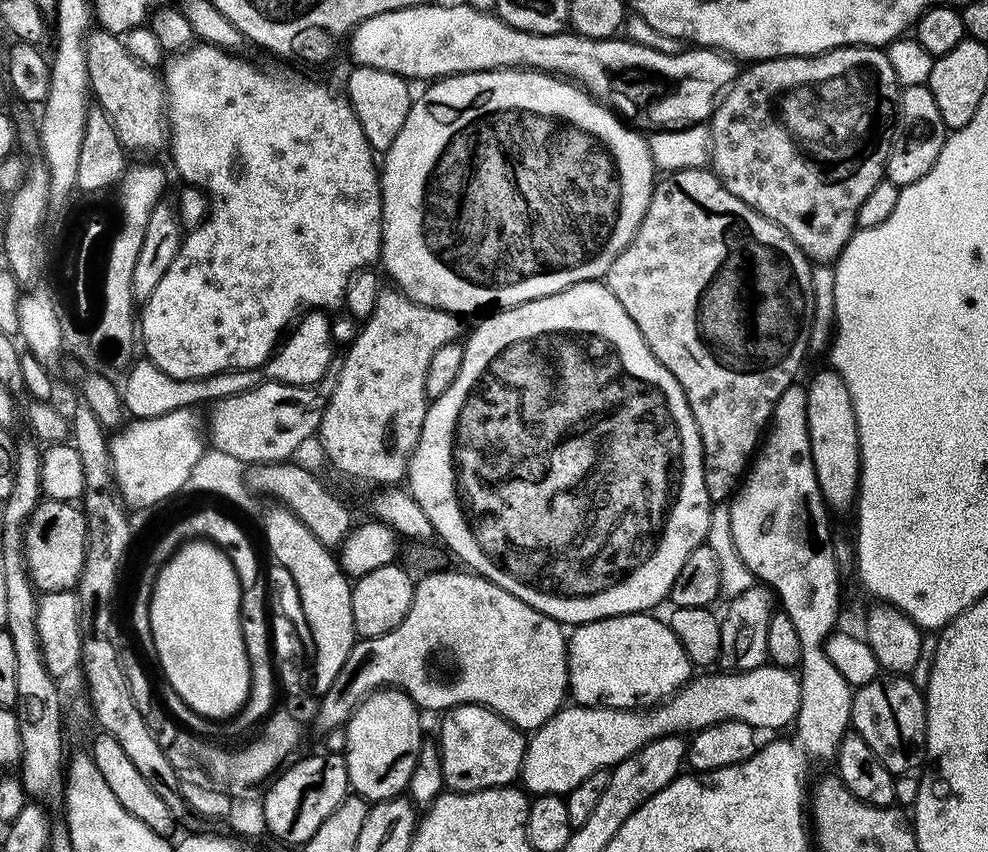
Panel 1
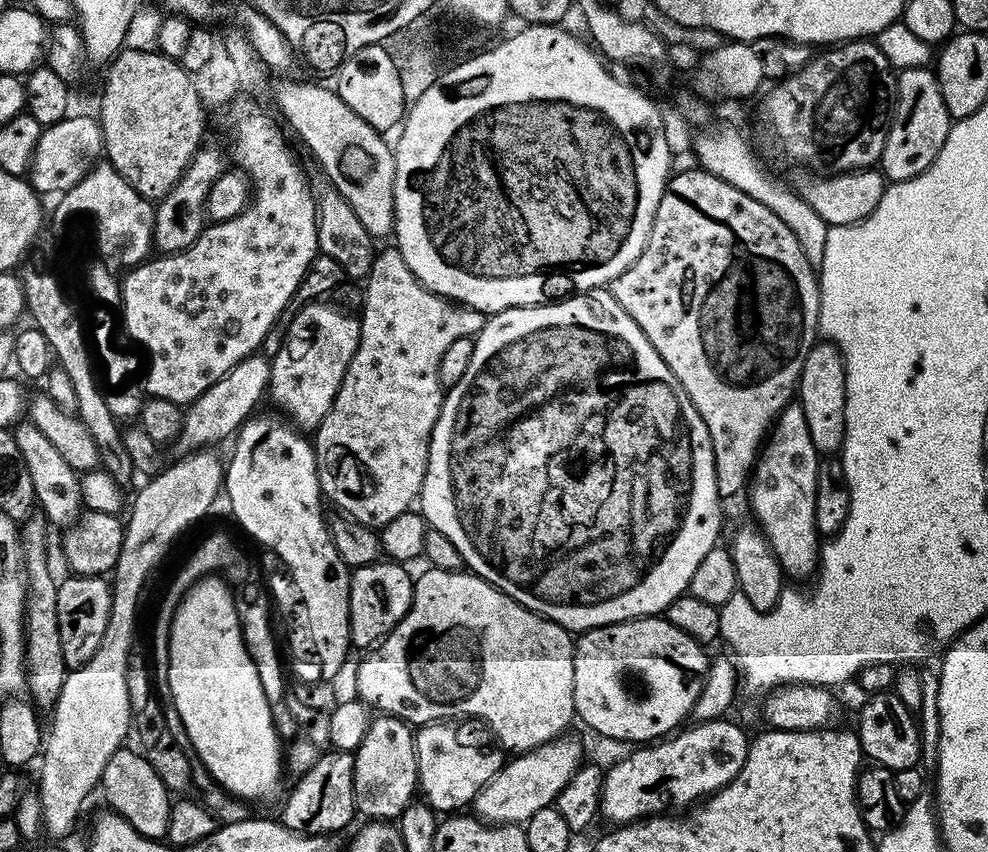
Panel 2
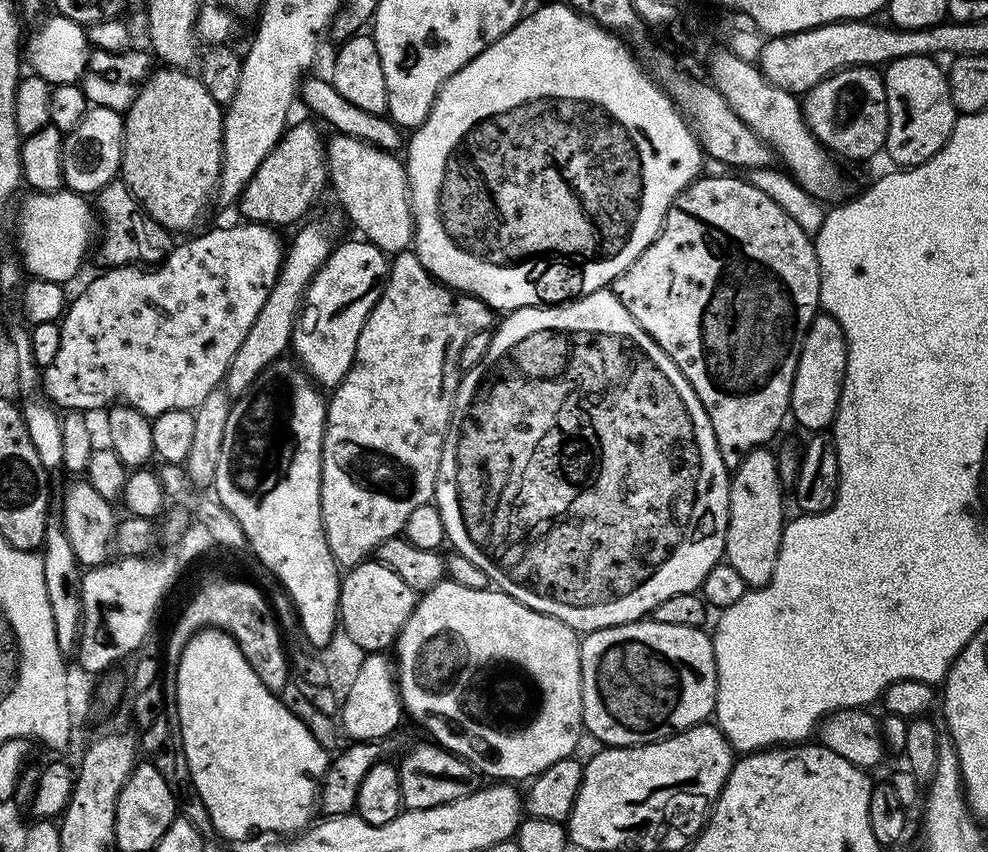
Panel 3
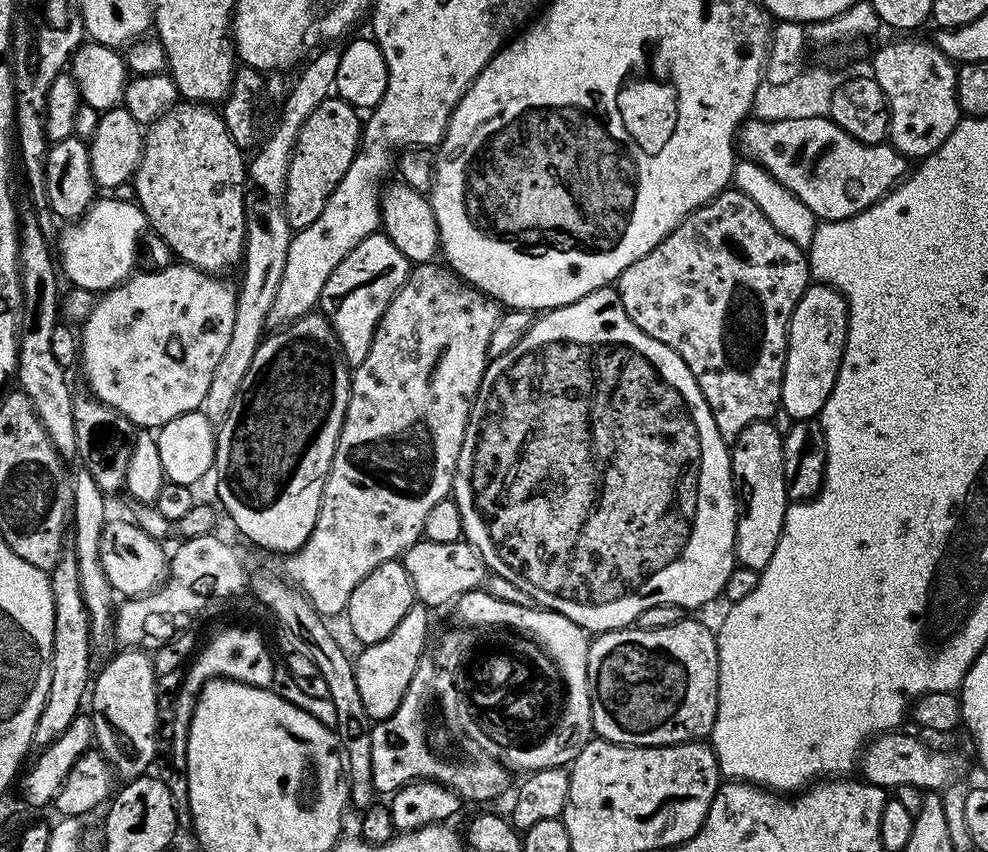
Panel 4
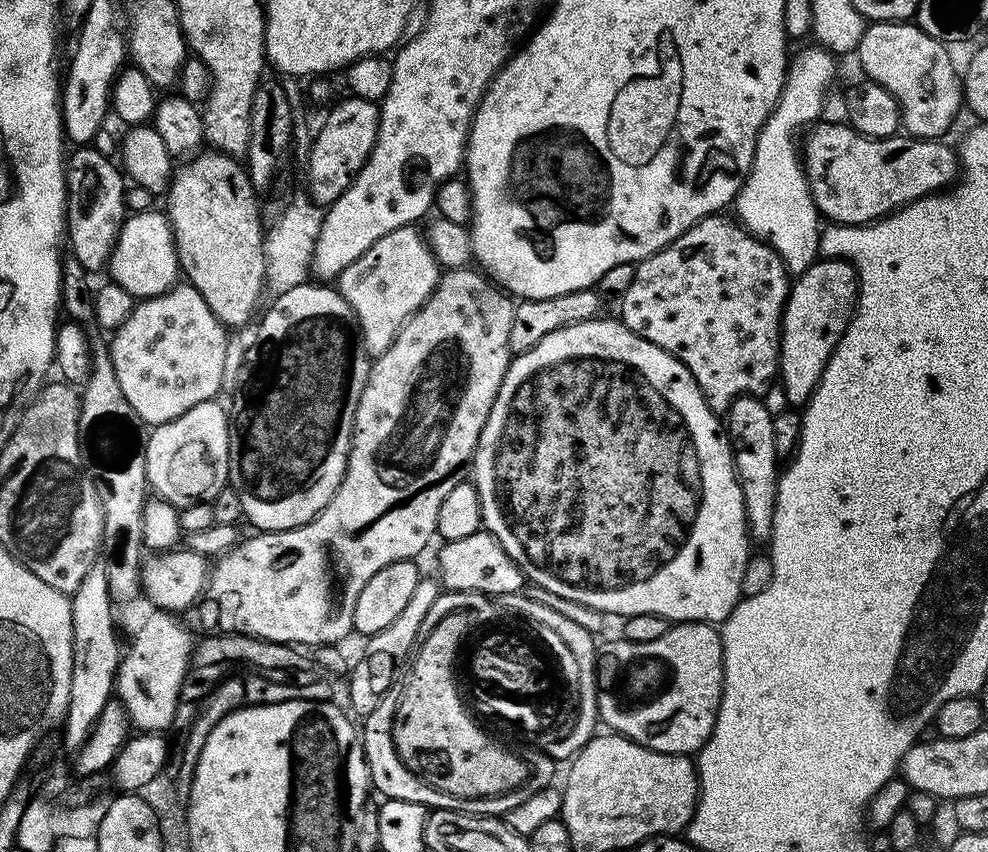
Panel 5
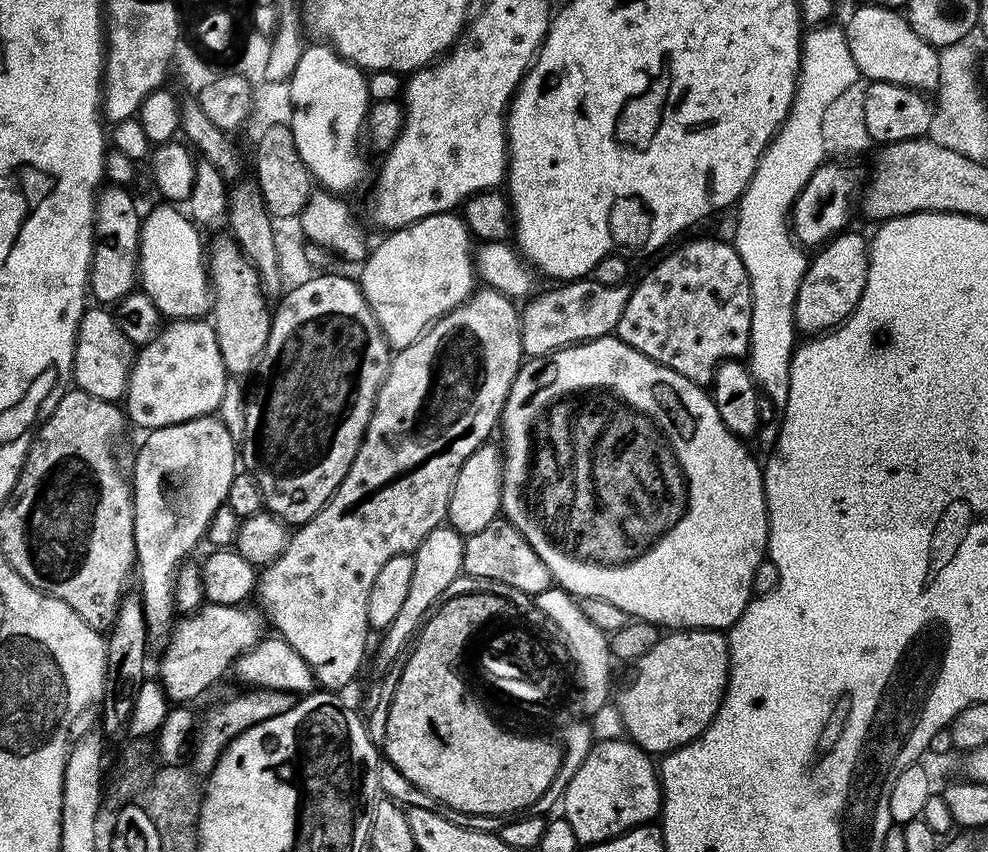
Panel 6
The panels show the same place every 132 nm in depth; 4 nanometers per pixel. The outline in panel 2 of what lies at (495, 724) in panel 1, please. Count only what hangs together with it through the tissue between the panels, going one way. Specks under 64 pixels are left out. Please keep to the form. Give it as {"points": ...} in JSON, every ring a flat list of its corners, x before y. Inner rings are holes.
{"points":[[481,721,433,722,415,729,418,792,438,814,456,814,475,801,476,795,504,767,506,753]]}

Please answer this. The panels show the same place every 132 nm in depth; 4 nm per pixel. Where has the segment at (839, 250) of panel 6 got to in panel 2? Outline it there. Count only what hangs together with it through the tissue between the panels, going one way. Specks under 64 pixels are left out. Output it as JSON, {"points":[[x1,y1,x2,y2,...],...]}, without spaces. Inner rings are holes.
{"points":[[817,342,800,371,798,403,806,414,806,426,810,426,810,438,817,453,836,454,844,447,844,423,846,422,846,370,844,357,835,344]]}

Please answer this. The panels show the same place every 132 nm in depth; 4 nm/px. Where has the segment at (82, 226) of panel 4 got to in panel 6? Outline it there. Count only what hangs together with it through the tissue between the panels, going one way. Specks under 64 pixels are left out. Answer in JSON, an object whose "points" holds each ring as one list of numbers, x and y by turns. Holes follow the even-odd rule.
{"points":[[168,202,160,205,152,213,143,217,140,226,140,274,139,287,158,306,161,317,169,321,199,320,210,312,213,295,210,291,210,277,206,267,206,244,200,241,201,229,179,207]]}

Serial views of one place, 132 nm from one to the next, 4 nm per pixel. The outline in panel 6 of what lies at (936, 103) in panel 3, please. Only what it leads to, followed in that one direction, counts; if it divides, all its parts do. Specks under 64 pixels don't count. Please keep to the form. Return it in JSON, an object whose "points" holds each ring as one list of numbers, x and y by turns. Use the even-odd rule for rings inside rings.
{"points":[[868,2,852,12,846,23,846,33,850,53,857,63,861,77,869,81,881,80,891,84,901,84,915,88,925,94,938,86,939,51,933,48,909,26,907,19,899,11,883,8,875,2]]}

